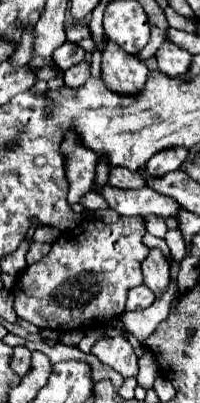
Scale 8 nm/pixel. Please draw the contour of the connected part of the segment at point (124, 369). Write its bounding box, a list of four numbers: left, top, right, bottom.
[91,335,139,377]

